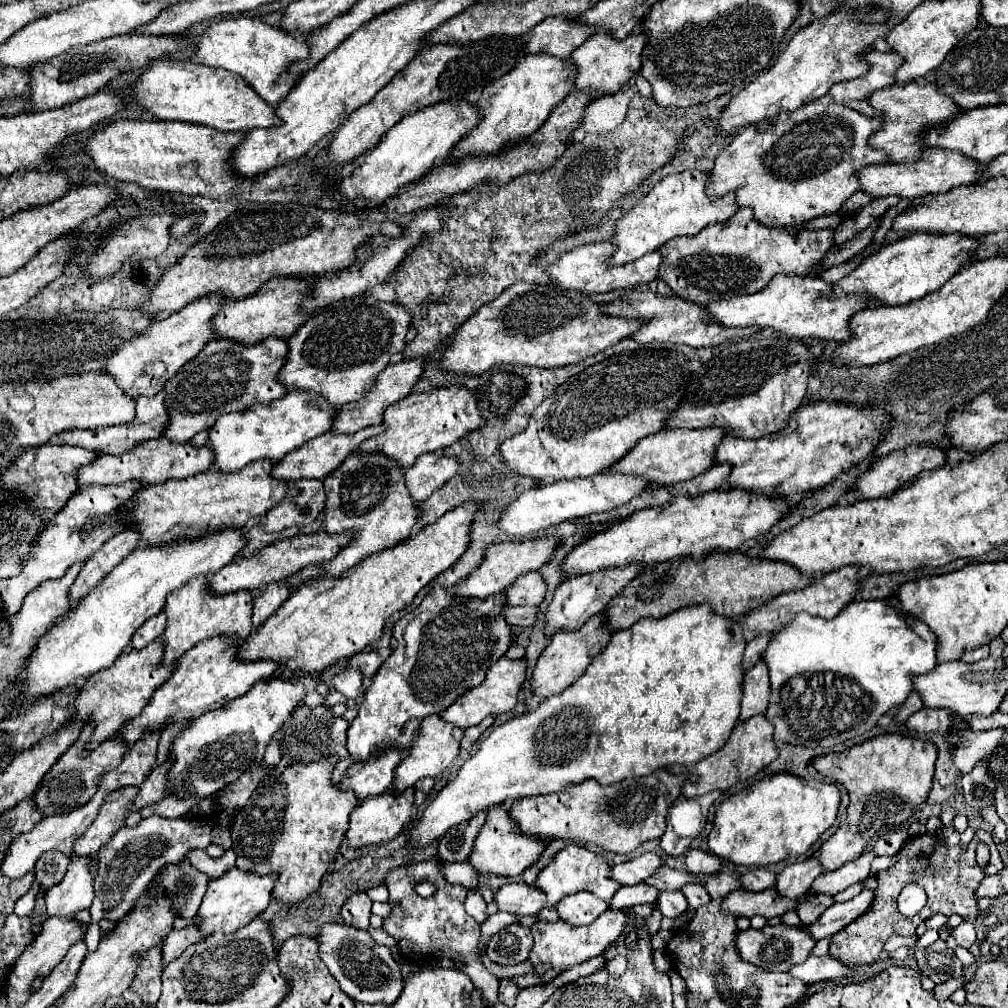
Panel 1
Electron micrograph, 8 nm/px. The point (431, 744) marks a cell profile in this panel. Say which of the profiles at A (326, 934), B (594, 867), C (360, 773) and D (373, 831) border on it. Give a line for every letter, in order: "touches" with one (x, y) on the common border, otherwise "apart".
A: apart
B: apart
C: touches (394, 770)
D: touches (401, 791)

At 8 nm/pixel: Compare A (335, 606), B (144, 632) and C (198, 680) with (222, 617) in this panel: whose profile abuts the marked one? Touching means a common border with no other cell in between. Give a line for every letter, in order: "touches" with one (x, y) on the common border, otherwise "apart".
A: touches (247, 637)
B: touches (164, 624)
C: touches (205, 639)

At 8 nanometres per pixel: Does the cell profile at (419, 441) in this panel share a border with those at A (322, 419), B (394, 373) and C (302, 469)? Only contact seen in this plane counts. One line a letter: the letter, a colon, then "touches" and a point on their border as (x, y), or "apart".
A: apart
B: touches (391, 405)
C: touches (370, 437)

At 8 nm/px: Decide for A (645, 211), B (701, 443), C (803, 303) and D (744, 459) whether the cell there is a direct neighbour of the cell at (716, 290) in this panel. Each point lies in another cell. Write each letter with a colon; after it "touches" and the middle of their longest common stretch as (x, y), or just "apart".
A: touches (696, 233)
B: apart
C: touches (758, 290)
D: apart

